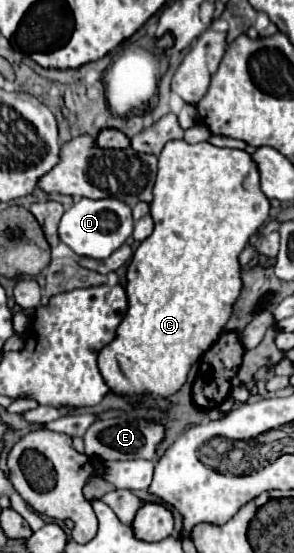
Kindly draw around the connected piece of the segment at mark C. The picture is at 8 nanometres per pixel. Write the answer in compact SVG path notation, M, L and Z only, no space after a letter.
M169 141L161 155L159 155L159 171L157 171L157 179L155 179L155 187L153 187L153 201L151 201L151 217L155 223L153 233L137 247L137 251L133 253L133 259L127 267L127 313L117 329L117 337L105 345L99 351L99 371L103 375L103 381L107 383L107 387L111 389L111 393L115 395L129 395L129 397L171 397L173 393L177 393L183 383L187 381L187 373L191 369L191 365L219 339L219 335L223 333L225 323L229 321L231 313L233 313L233 305L237 301L237 297L241 295L243 289L243 281L241 281L241 265L239 265L239 253L247 247L249 239L257 233L257 229L267 221L269 217L269 199L263 195L261 187L259 187L259 171L257 165L253 163L251 155L241 151L241 149L221 149L215 147L207 141L203 143L185 143L185 141Z

